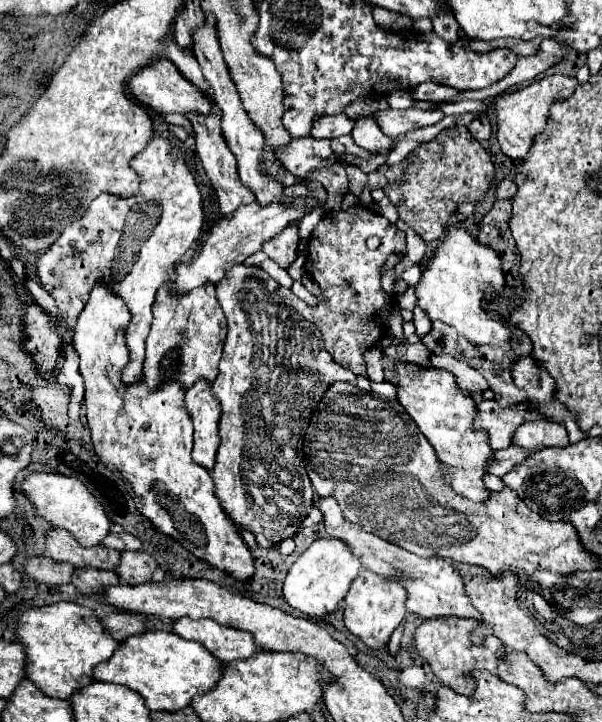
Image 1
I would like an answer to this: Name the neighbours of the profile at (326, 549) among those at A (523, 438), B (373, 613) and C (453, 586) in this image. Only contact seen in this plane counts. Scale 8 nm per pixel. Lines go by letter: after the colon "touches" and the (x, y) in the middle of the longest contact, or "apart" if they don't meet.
A: apart
B: touches (350, 585)
C: touches (348, 547)

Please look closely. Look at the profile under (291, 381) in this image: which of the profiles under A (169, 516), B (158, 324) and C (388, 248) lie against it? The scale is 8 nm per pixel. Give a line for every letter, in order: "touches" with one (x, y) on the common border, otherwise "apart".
A: touches (220, 504)
B: touches (226, 331)
C: touches (317, 330)

